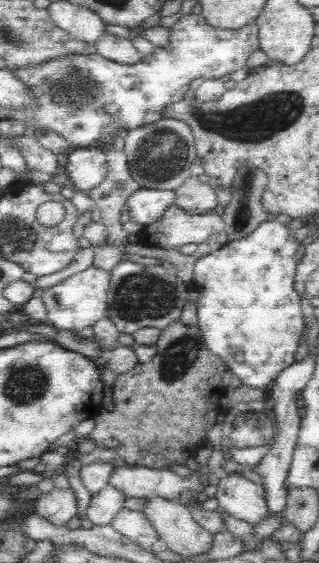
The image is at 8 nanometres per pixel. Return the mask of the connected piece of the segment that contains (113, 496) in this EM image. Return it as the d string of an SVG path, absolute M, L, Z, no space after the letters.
M108 484L91 497L86 516L94 525L111 525L112 518L124 508L126 499L122 490Z

